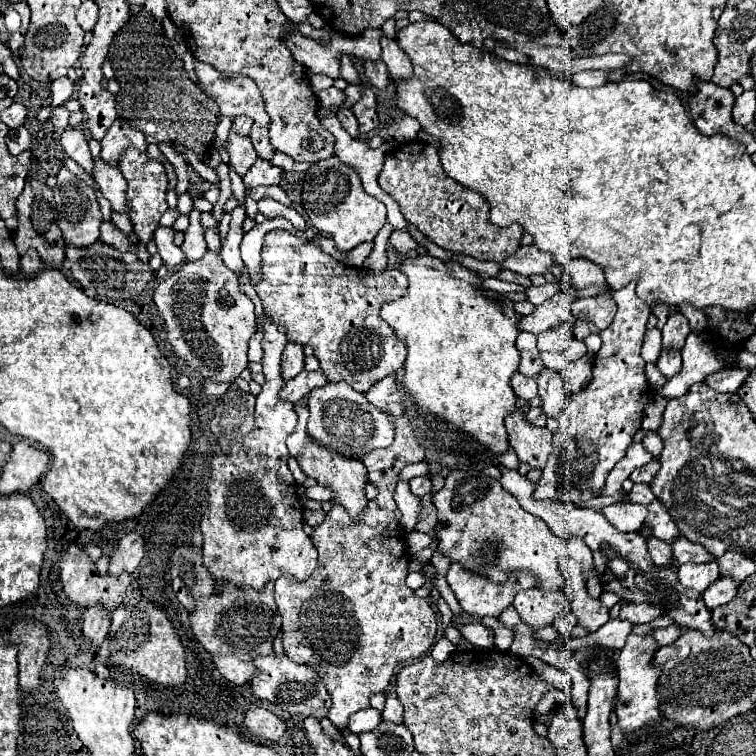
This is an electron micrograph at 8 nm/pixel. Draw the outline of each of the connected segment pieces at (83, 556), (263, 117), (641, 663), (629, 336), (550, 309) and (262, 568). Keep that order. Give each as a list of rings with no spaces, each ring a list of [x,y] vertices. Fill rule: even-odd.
[[[71,545],[67,551],[65,551],[65,557],[59,565],[61,569],[61,583],[63,583],[63,589],[67,593],[67,597],[79,605],[81,609],[85,607],[91,607],[93,603],[103,603],[105,609],[109,609],[111,613],[121,605],[123,597],[125,597],[125,591],[131,587],[131,577],[127,572],[122,573],[119,577],[115,575],[99,575],[95,563],[91,561],[91,557],[85,553],[83,547],[79,545]]]
[[[195,61],[195,71],[199,77],[201,87],[205,89],[205,95],[209,95],[211,99],[215,99],[215,103],[219,105],[219,111],[227,117],[235,117],[235,115],[247,115],[255,121],[255,141],[253,147],[257,151],[257,155],[265,161],[269,161],[275,153],[273,145],[269,143],[269,115],[265,111],[265,101],[261,97],[261,91],[257,89],[257,85],[249,79],[249,77],[233,77],[233,79],[221,79],[221,73],[215,71],[213,67],[209,67],[207,63],[197,63]]]
[[[631,633],[627,637],[625,647],[619,651],[619,657],[615,661],[617,677],[619,677],[615,711],[617,711],[619,727],[623,729],[623,733],[631,733],[635,729],[647,727],[649,723],[661,719],[659,699],[657,699],[657,679],[659,679],[663,669],[659,665],[653,665],[653,657],[655,657],[657,649],[659,649],[659,645],[657,645],[653,635],[635,635],[635,633]]]
[[[633,283],[613,291],[611,297],[617,301],[617,315],[613,323],[599,331],[603,347],[593,359],[593,379],[585,389],[573,395],[583,395],[575,409],[559,415],[559,429],[553,435],[553,451],[543,475],[537,481],[535,499],[571,501],[583,507],[585,501],[597,497],[605,485],[607,473],[619,459],[625,457],[627,447],[633,443],[633,435],[639,431],[643,421],[643,409],[651,399],[651,387],[645,377],[645,361],[641,357],[641,345],[645,337],[647,317],[651,307],[637,297]]]
[[[575,287],[559,289],[557,295],[553,295],[553,299],[535,307],[535,311],[531,315],[523,315],[519,319],[519,331],[529,331],[529,333],[535,333],[535,335],[549,331],[557,323],[563,323],[571,317],[571,305],[577,299],[579,297],[577,297]]]
[[[265,319],[265,337],[263,345],[263,375],[265,385],[257,395],[255,405],[255,429],[241,441],[231,443],[225,455],[225,449],[219,445],[213,447],[211,455],[211,479],[209,479],[209,505],[201,517],[201,533],[203,533],[203,563],[211,569],[215,579],[225,579],[233,585],[251,585],[253,589],[261,589],[267,581],[279,579],[283,573],[289,573],[297,579],[309,577],[317,565],[317,551],[311,543],[311,537],[303,533],[303,501],[297,495],[297,483],[287,467],[287,445],[285,439],[295,431],[297,415],[293,411],[293,403],[281,401],[279,391],[283,387],[281,379],[281,353],[285,349],[285,329],[277,323],[269,323]]]

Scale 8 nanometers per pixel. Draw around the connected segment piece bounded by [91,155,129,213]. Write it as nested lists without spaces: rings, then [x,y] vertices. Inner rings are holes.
[[[99,155],[93,157],[93,171],[91,177],[97,181],[103,195],[111,201],[111,209],[117,213],[127,213],[125,207],[125,177],[117,167],[105,163]]]

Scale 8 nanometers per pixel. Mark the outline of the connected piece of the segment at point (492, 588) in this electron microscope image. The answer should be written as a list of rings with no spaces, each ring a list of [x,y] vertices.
[[[451,563],[449,573],[447,573],[447,583],[451,585],[459,605],[473,617],[485,617],[485,615],[493,615],[497,617],[505,607],[509,607],[517,595],[517,591],[523,589],[531,589],[531,587],[541,587],[541,581],[537,581],[537,577],[531,571],[513,571],[511,577],[505,583],[495,583],[483,575],[477,575],[465,567],[461,567],[459,563]]]

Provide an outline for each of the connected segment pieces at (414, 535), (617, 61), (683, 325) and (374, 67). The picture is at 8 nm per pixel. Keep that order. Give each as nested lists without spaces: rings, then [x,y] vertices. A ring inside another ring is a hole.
[[[414,531],[407,536],[407,549],[409,549],[410,554],[416,553],[421,549],[424,549],[431,545],[432,538],[422,532]]]
[[[608,53],[602,56],[589,56],[575,59],[570,74],[575,74],[587,69],[618,69],[632,61],[632,58],[624,53]]]
[[[671,311],[667,323],[663,325],[663,347],[681,349],[689,333],[691,333],[691,327],[687,317],[681,311]]]
[[[379,59],[379,61],[363,61],[363,69],[365,69],[365,75],[367,79],[377,87],[377,89],[385,89],[389,85],[389,71],[385,67],[385,63]]]

